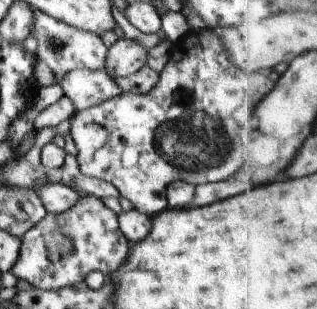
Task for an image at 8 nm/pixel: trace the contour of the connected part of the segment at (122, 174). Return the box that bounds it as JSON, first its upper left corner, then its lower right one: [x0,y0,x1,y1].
[69,29,282,218]

